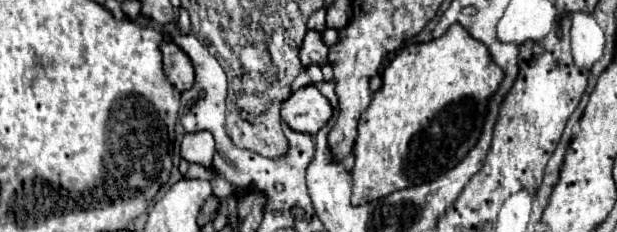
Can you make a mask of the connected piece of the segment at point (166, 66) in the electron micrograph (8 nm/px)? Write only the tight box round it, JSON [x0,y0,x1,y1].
[161,38,195,92]

